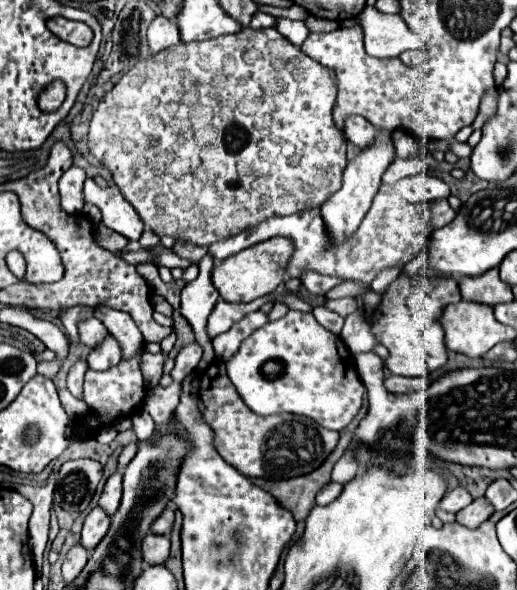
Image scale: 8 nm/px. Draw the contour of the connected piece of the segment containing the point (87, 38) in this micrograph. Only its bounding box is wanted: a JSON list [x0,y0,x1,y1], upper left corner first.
[46,16,92,47]

